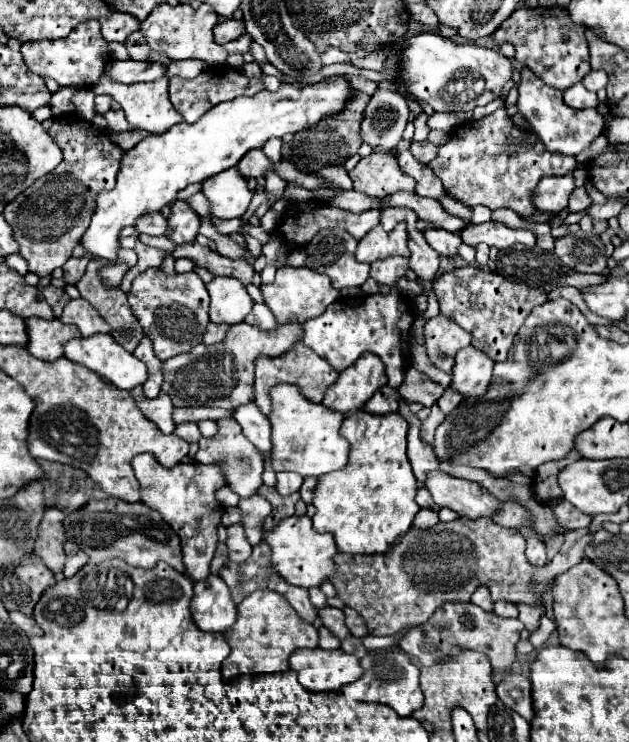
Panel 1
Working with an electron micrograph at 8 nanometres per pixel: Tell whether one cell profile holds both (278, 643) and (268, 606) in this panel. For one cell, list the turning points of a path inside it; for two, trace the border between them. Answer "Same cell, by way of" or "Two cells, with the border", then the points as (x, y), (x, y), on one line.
Same cell, by way of (273, 624)

